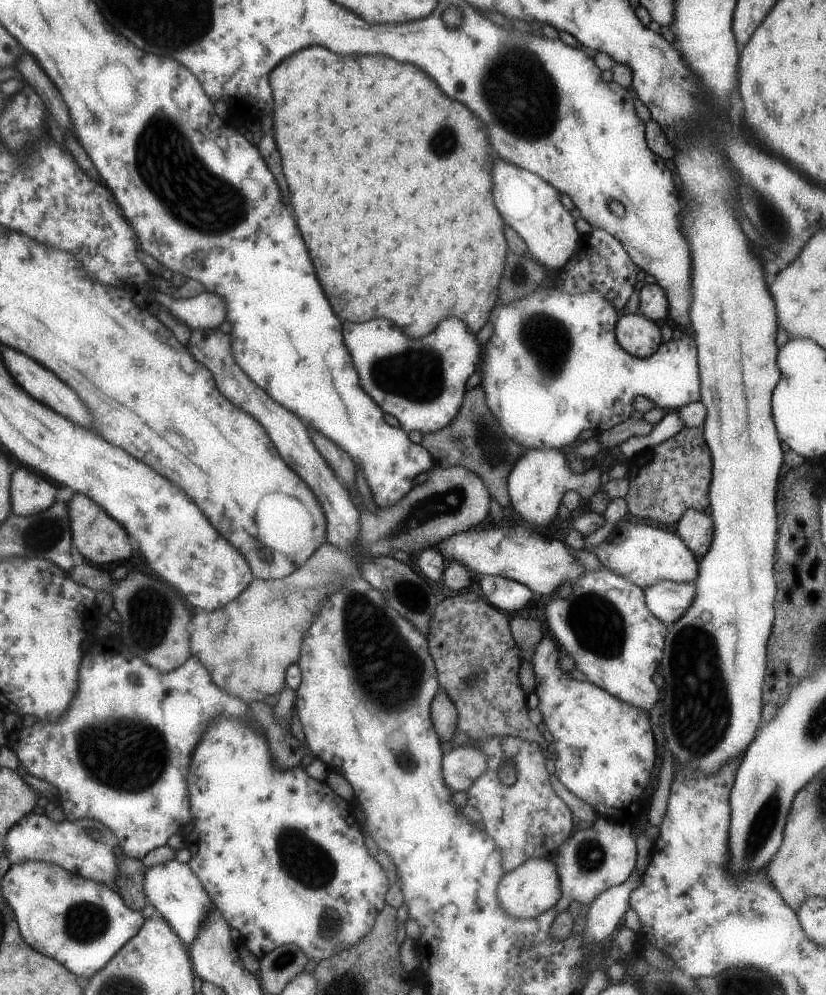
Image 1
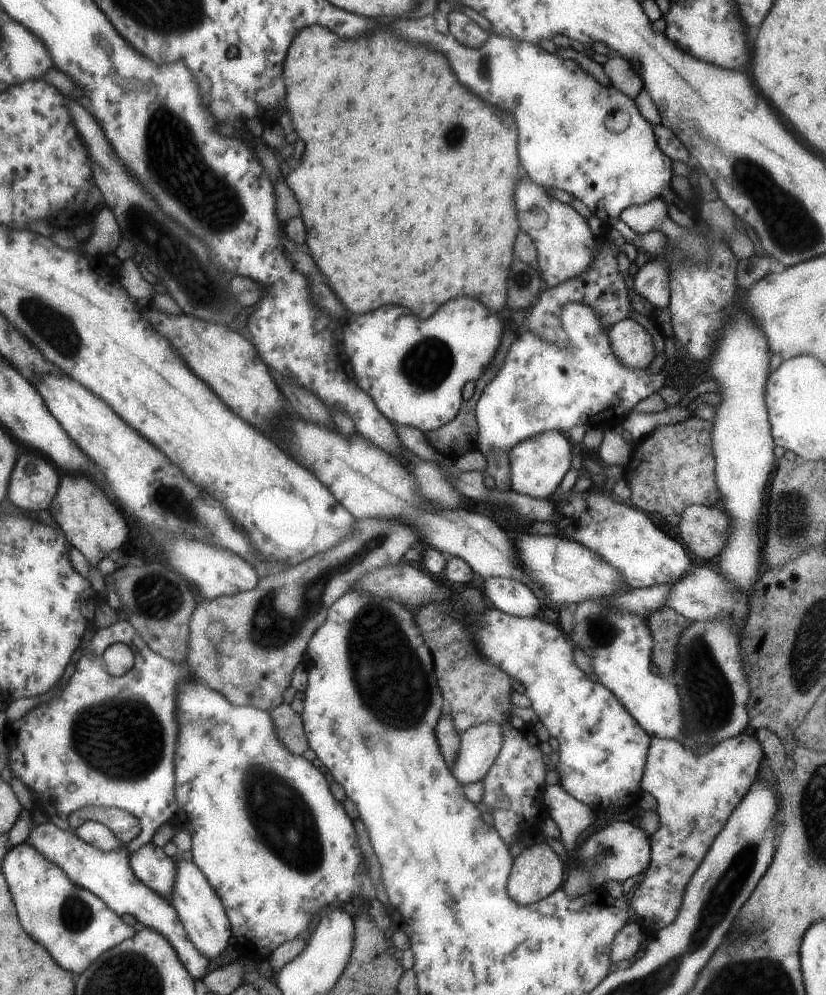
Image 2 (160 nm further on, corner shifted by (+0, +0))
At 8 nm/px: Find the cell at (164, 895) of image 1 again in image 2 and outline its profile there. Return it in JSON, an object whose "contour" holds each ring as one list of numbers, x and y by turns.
{"contour":[[152,841,143,843,136,851,129,853,129,866,133,874,159,896,170,900,176,865,172,857,163,853]]}

